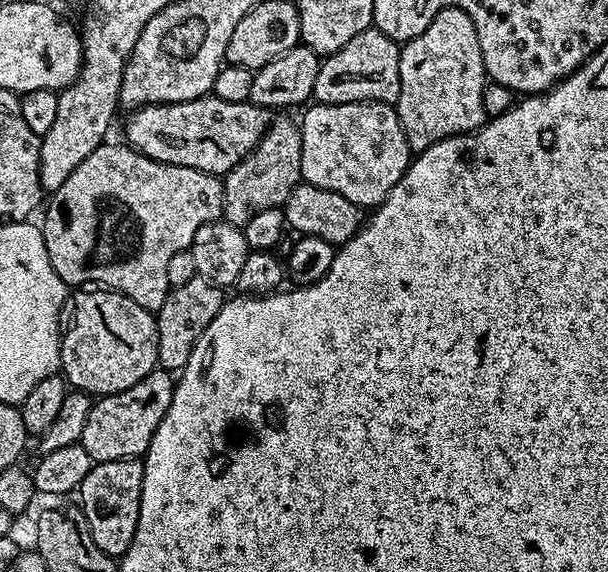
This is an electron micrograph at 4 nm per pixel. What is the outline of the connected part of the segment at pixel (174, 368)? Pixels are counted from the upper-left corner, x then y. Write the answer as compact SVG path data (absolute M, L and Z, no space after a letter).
M196 277L185 281L185 285L172 287L168 290L165 305L155 315L157 325L157 353L159 354L158 366L162 370L172 373L182 372L183 366L189 361L201 333L217 317L217 313L223 308L225 302L224 288L211 283L205 278Z

